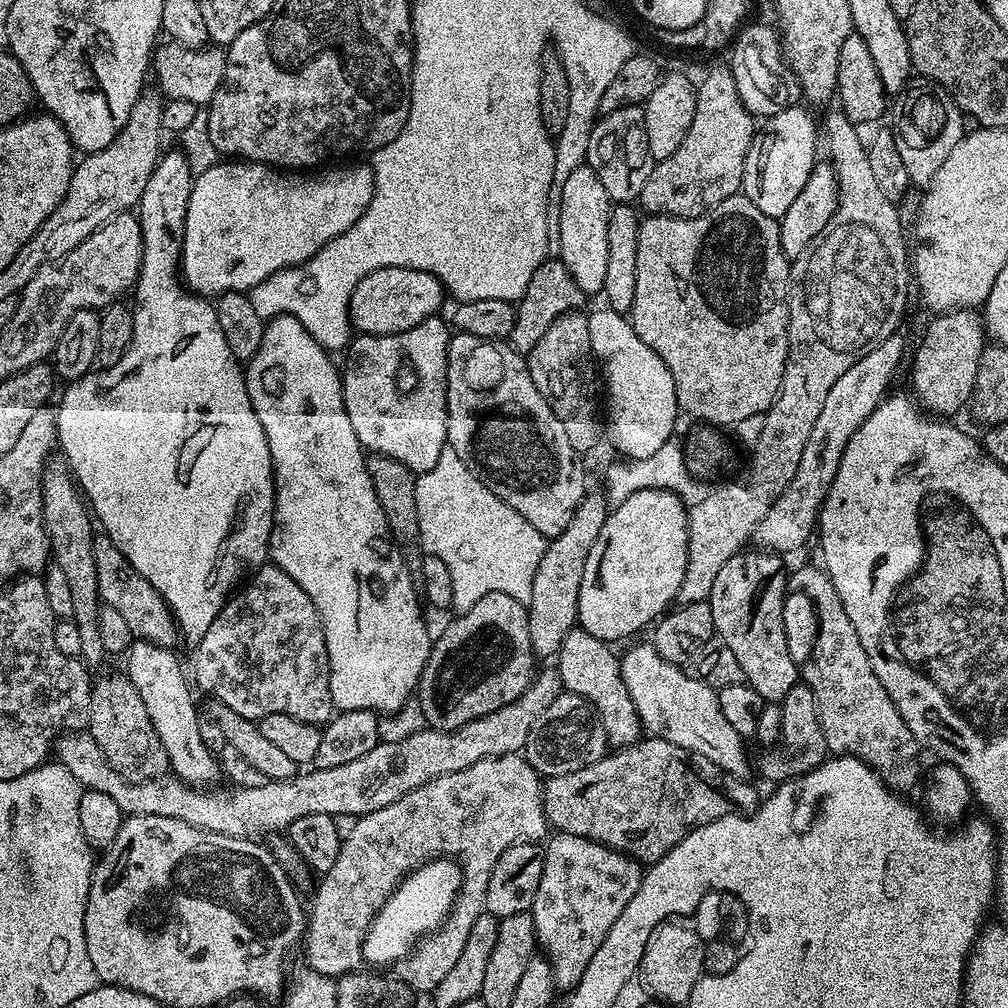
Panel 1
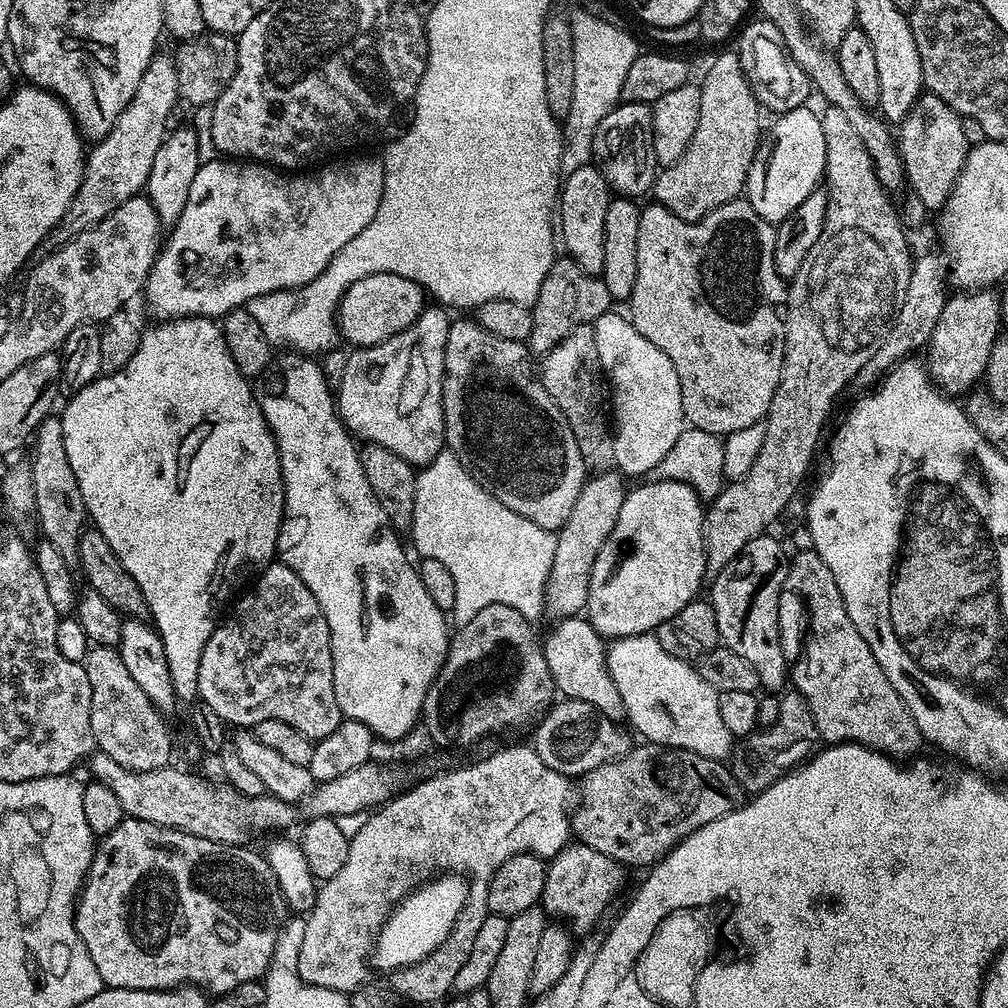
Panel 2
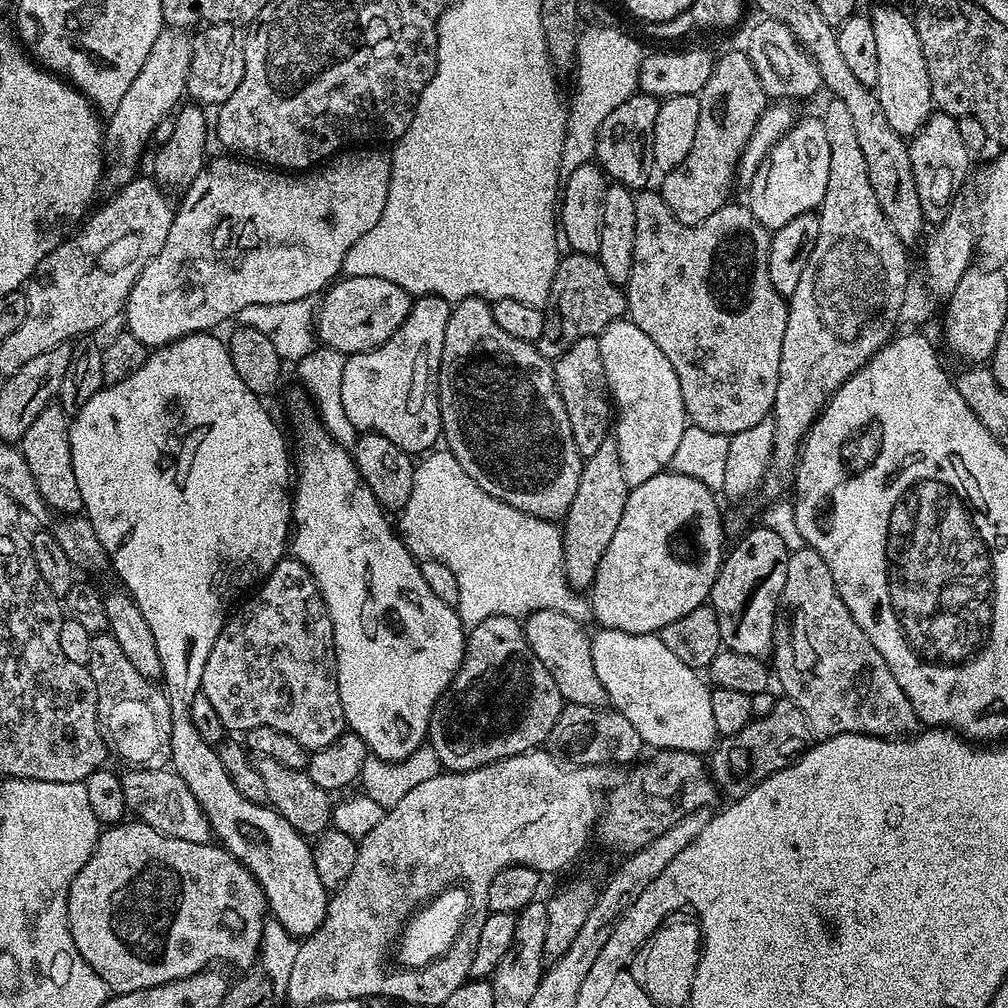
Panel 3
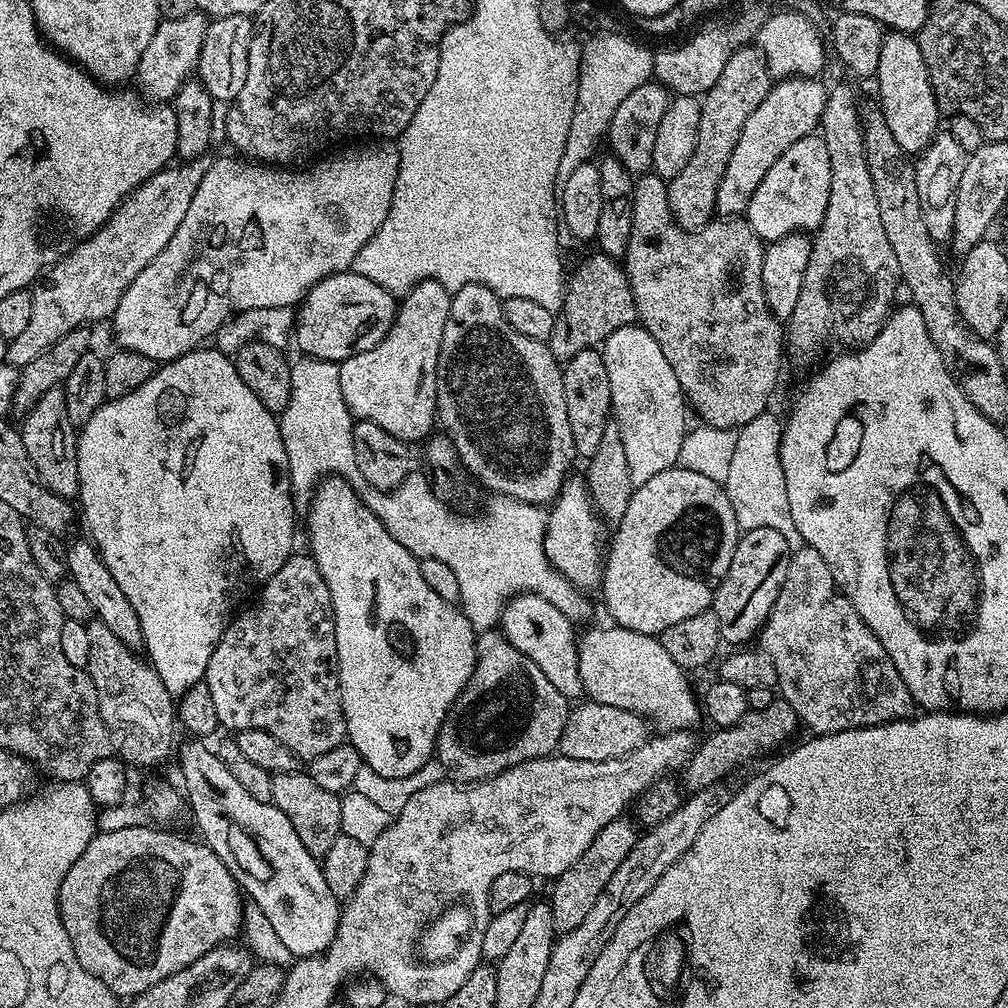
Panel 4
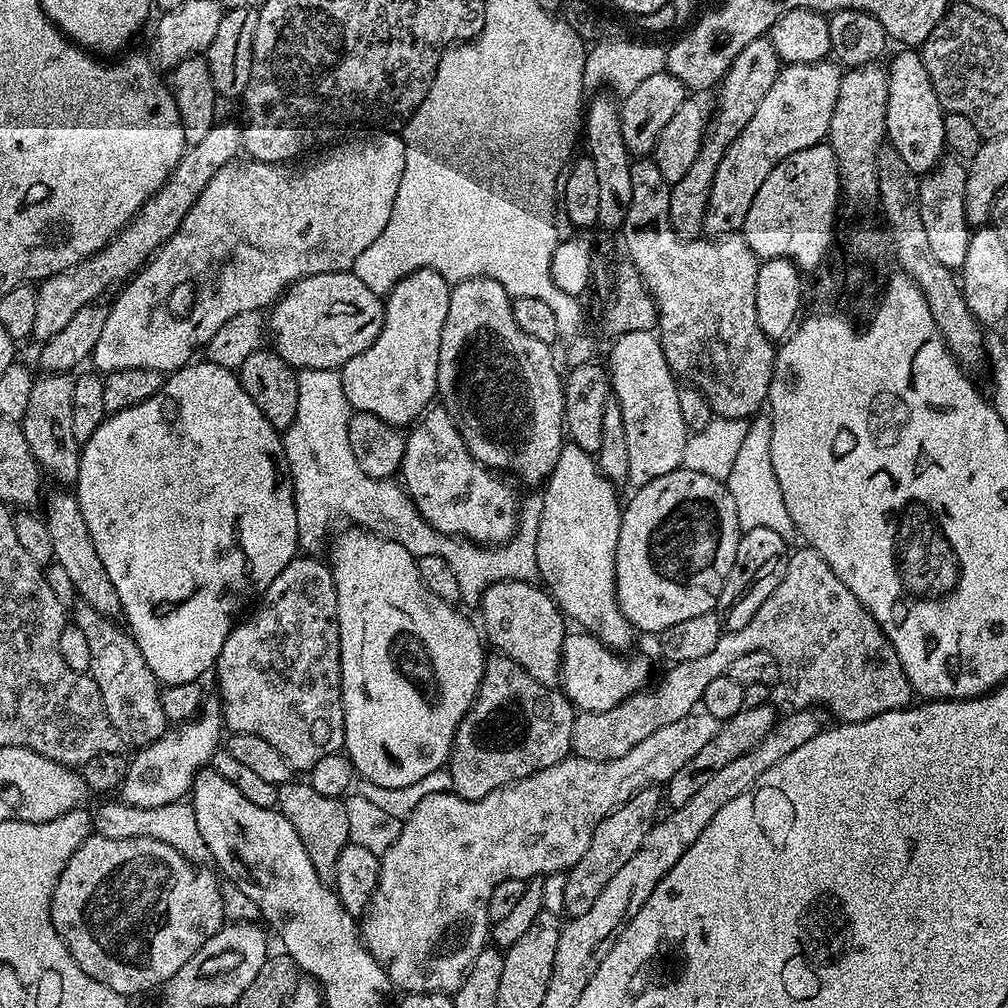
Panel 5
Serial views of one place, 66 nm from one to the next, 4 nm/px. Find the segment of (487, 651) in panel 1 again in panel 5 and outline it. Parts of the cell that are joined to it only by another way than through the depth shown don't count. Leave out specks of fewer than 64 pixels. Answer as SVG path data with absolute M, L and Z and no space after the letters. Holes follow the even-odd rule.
M489 655L484 662L478 694L456 728L452 755L448 757L446 769L453 779L452 791L467 800L481 800L486 794L505 788L515 780L533 776L538 770L546 770L546 766L562 762L572 752L572 731L577 715L577 709L563 691L534 682L534 678L530 678L511 656Z

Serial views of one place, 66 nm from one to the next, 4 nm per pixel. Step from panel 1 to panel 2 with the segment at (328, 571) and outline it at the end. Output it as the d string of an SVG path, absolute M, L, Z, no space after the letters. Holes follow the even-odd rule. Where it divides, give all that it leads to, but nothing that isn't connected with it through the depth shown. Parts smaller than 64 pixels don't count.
M292 354L280 364L280 372L275 370L267 373L265 382L258 388L260 409L268 423L268 429L276 437L278 454L280 455L280 477L284 479L284 520L280 524L280 533L276 550L279 563L290 566L306 586L310 586L310 594L318 598L318 606L324 611L326 622L330 626L330 642L332 643L332 673L334 674L334 698L338 698L341 717L345 720L362 722L372 732L373 737L389 742L400 742L407 737L408 733L416 727L424 710L424 699L434 682L434 678L440 672L448 658L448 646L450 643L450 628L448 632L449 617L430 598L426 586L422 586L422 578L419 571L408 561L404 548L400 545L401 537L395 528L389 524L386 518L386 510L378 506L378 498L374 498L374 490L370 490L370 482L366 482L366 474L362 470L360 461L360 448L351 432L344 426L338 411L334 392L328 389L328 380L324 372L315 364L315 359L304 354Z

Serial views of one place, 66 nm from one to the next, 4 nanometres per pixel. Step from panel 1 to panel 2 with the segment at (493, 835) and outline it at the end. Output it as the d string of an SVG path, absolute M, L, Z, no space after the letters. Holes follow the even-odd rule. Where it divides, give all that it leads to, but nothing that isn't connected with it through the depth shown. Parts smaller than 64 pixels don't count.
M524 744L500 748L477 764L468 764L453 772L440 772L414 785L409 792L402 792L375 809L382 816L382 828L370 830L382 836L382 848L376 852L372 850L368 858L368 840L374 844L374 836L368 838L368 828L364 824L362 830L349 839L350 854L346 866L342 866L334 878L319 885L312 911L306 916L298 954L298 974L305 984L349 994L355 992L369 979L370 957L376 947L376 937L384 929L393 909L437 874L464 874L469 869L488 872L494 870L494 866L502 866L506 858L523 852L551 858L570 843L573 835L570 806L568 808L568 803L574 800L573 781L558 774L558 770L550 770L550 766L538 758L535 747L529 745L528 748Z

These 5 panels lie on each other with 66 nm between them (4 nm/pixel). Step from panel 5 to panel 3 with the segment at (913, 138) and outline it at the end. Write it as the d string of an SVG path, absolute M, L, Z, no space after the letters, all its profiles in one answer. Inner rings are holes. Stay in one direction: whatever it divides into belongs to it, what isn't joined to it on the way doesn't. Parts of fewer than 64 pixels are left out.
M880 4L876 9L871 9L870 15L878 49L878 82L874 85L874 91L878 102L882 102L882 111L890 126L894 126L899 136L911 138L934 111L930 76L922 56L918 30L909 13L907 16L888 4Z

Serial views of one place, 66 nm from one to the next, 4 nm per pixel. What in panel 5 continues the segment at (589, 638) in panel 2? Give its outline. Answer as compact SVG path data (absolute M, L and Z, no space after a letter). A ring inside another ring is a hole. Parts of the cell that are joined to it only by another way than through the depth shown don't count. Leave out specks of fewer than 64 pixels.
M503 580L490 585L478 601L479 623L487 643L492 643L499 655L511 656L534 682L556 688L560 682L560 651L566 635L566 617L547 591L536 586L527 580Z

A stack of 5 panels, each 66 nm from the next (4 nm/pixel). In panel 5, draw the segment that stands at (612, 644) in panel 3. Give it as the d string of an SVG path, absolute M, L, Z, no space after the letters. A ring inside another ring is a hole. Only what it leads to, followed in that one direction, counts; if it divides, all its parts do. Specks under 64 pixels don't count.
M572 630L565 635L564 645L560 651L560 682L562 689L568 700L579 709L580 712L601 712L610 710L614 706L621 704L626 698L630 698L636 692L645 687L648 680L648 660L644 656L632 656L627 660L627 655L617 654L607 644L601 642L597 636L583 630Z

